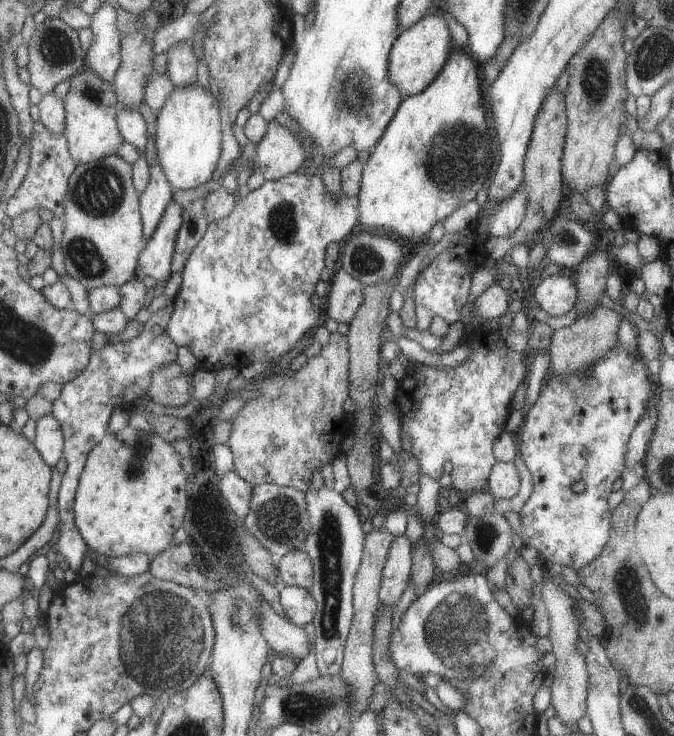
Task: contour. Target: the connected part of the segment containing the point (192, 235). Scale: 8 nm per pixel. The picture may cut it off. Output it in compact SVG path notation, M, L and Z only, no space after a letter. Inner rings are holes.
M206 196L194 200L183 209L183 222L178 232L172 258L172 273L183 272L194 246L197 246L198 242L202 240L202 236L209 226L204 204L206 204Z

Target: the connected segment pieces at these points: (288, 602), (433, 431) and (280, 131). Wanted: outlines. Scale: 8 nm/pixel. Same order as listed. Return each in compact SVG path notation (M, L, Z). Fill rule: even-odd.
M286 585L279 589L280 601L286 618L298 627L304 627L313 622L317 603L309 590L298 588L298 586Z
M483 328L480 330L474 330L472 334L469 334L468 337L465 335L462 337L460 344L464 342L470 346L470 356L460 364L460 366L454 366L454 368L437 368L432 366L424 366L420 363L410 363L407 368L407 373L402 380L400 380L397 386L397 391L394 403L396 407L396 412L401 417L401 430L405 430L406 434L410 436L412 441L412 454L416 457L419 463L419 469L428 474L430 478L439 479L442 471L442 466L445 462L452 463L452 491L460 490L460 492L467 492L468 495L472 496L474 492L484 492L488 490L488 478L492 472L492 468L497 463L496 458L493 454L493 445L494 442L498 439L498 436L502 435L502 432L505 431L505 427L510 415L510 412L513 410L513 398L518 386L524 381L524 378L527 377L528 366L526 366L527 356L523 353L514 352L512 348L508 348L505 344L502 334L497 331L485 332Z
M275 120L268 122L266 136L258 146L258 168L265 181L280 180L307 165L302 140Z

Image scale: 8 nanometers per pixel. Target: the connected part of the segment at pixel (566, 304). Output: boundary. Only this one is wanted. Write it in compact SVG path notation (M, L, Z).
M555 274L539 281L534 297L539 309L550 316L561 317L574 309L578 301L578 288L574 279L563 274Z

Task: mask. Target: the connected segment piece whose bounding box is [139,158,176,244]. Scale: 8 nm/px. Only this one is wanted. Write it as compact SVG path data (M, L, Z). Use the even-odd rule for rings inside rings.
M158 158L150 166L150 182L144 188L144 192L139 195L139 210L143 224L144 244L150 242L150 236L158 228L160 218L168 204L173 200L175 190L166 180Z

